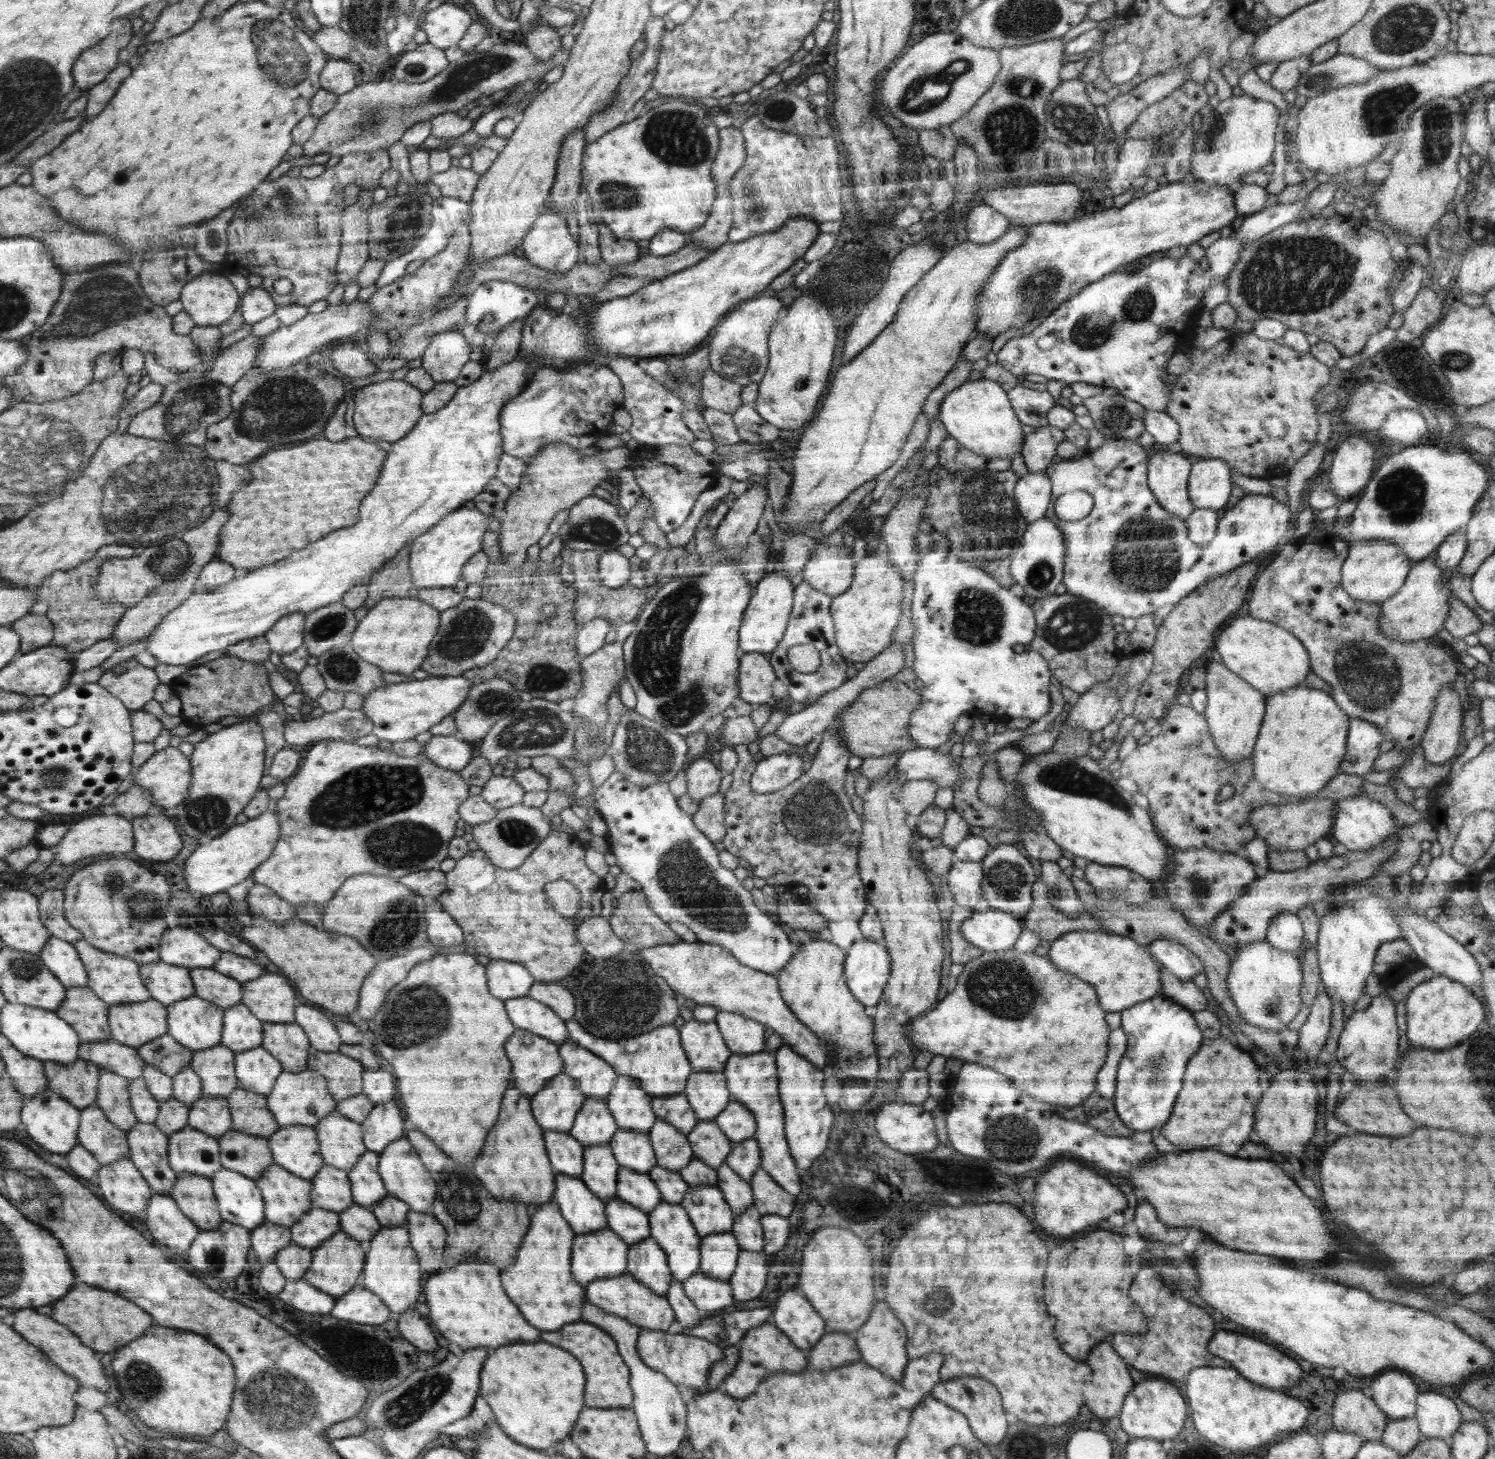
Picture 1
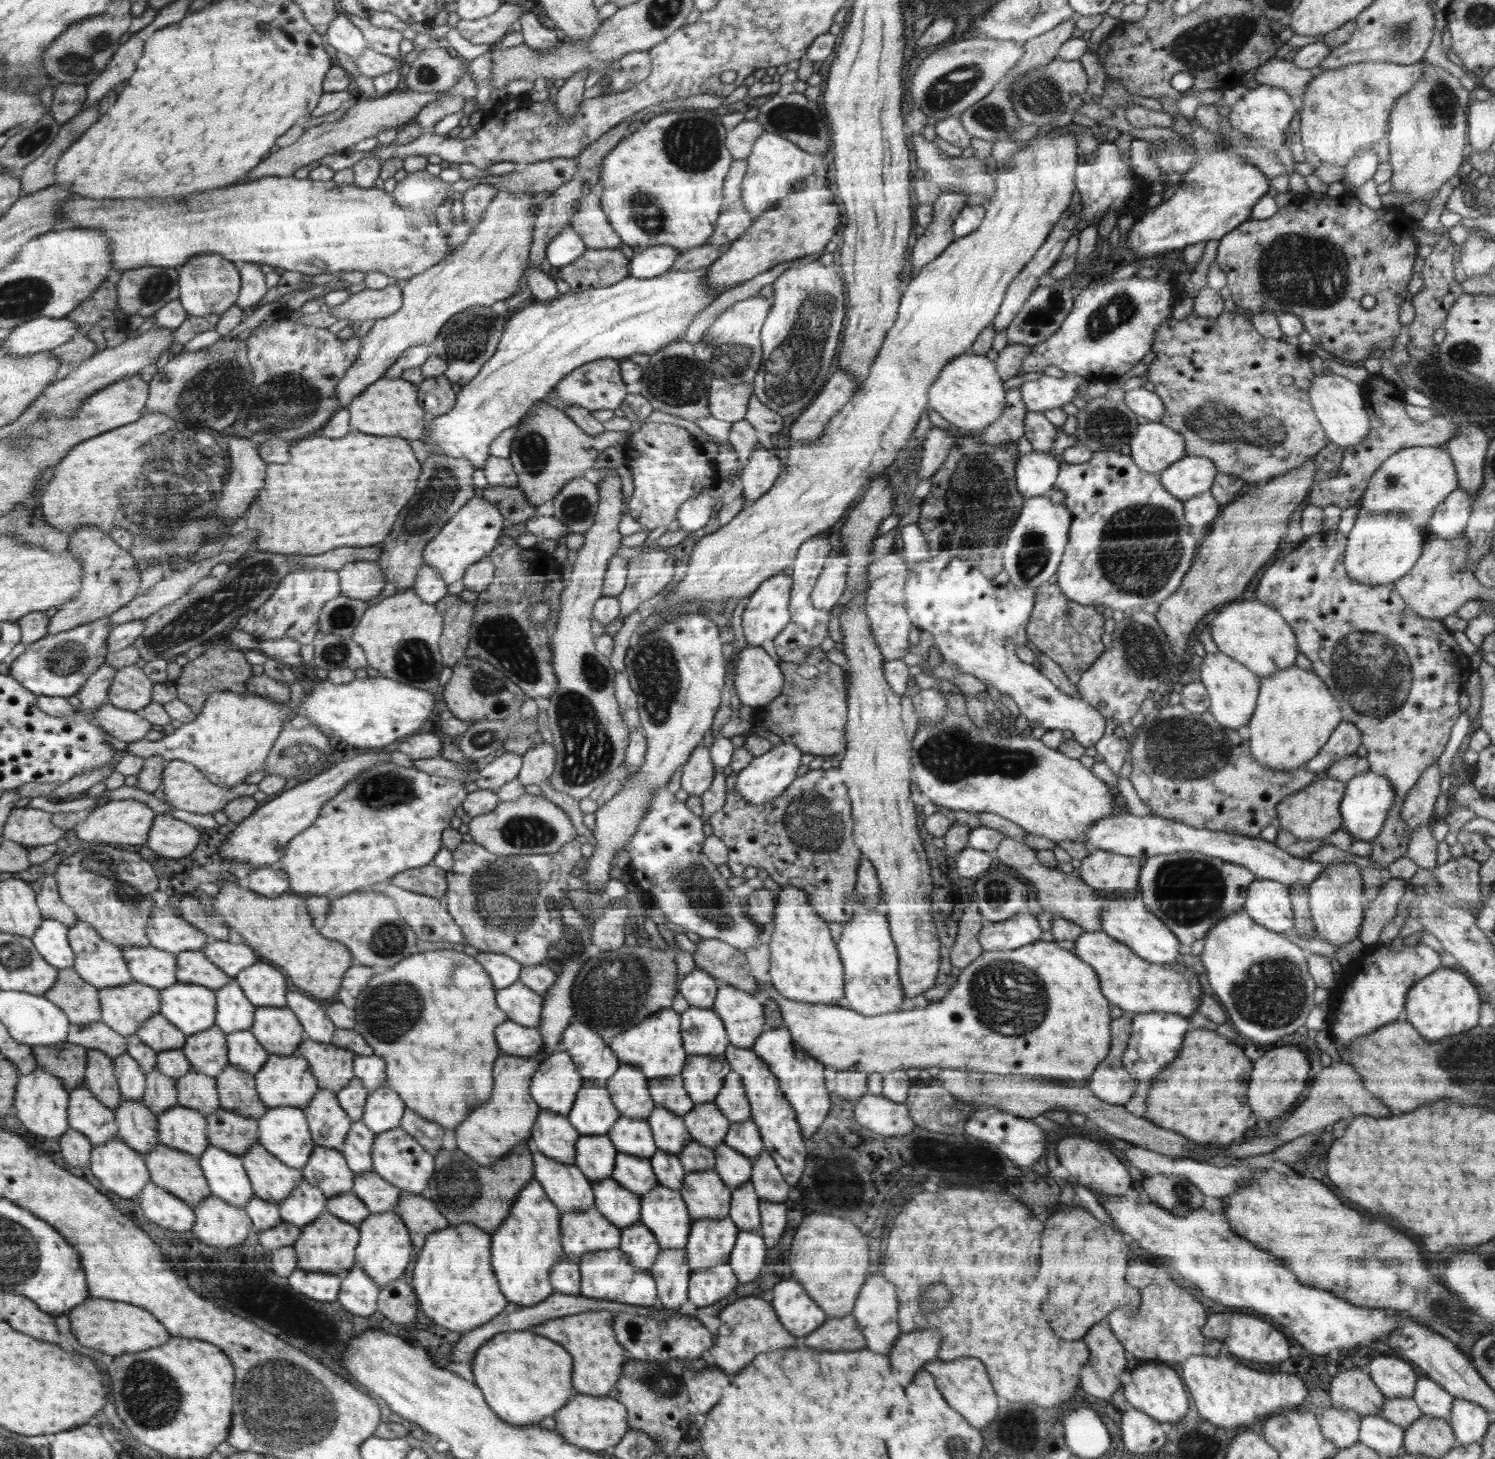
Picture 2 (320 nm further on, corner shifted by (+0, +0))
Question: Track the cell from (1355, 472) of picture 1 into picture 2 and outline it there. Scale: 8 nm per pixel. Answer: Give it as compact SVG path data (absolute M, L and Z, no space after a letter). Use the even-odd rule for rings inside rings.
M1335 373L1315 375L1314 384L1310 386L1310 406L1314 410L1320 425L1329 441L1335 442L1345 450L1357 445L1370 434L1370 419L1364 407L1362 390L1358 384Z

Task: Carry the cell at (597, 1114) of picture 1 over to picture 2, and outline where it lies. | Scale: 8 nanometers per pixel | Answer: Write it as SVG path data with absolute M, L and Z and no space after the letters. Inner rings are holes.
M586 1081L567 1117L580 1135L606 1135L619 1120L618 1111L605 1084Z

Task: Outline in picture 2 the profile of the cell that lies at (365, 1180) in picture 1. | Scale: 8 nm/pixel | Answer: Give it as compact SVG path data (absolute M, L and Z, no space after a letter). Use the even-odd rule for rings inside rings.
M360 1119L353 1122L351 1132L340 1150L347 1161L347 1165L356 1175L374 1171L373 1150L375 1146L375 1131Z

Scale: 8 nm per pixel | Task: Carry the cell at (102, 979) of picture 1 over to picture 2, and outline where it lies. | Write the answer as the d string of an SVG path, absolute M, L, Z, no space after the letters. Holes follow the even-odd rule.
M78 921L74 927L69 928L68 941L75 954L73 969L92 983L92 986L107 989L113 986L130 985L134 982L134 976L129 970L122 948L103 939L88 922Z

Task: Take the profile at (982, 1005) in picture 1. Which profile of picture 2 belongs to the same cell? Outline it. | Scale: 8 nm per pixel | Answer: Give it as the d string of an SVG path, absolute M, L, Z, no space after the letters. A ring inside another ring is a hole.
M1054 940L1051 942L1036 941L1014 950L991 950L984 951L974 962L971 962L966 968L961 969L960 975L955 978L953 987L936 1003L930 1003L926 1008L913 1008L907 1011L898 1011L886 1014L878 1014L876 1016L863 1015L855 1010L841 1007L839 1005L809 1004L798 1001L792 1001L781 995L776 987L768 983L762 983L756 980L759 992L766 991L771 1000L779 1005L785 1026L784 1028L791 1031L791 1037L795 1039L795 1043L802 1047L810 1056L819 1060L824 1066L832 1067L838 1071L860 1071L871 1074L880 1072L886 1074L893 1070L908 1068L930 1068L937 1066L953 1069L970 1069L982 1073L994 1073L999 1075L1016 1075L1018 1077L1044 1078L1048 1076L1048 1082L1084 1082L1084 1078L1088 1078L1092 1074L1092 1070L1106 1058L1108 1048L1110 1048L1110 1004L1108 1000L1102 996L1100 992L1100 984L1098 984L1098 975L1092 966L1088 966L1087 962L1078 960L1078 957L1071 950L1066 950L1057 945Z

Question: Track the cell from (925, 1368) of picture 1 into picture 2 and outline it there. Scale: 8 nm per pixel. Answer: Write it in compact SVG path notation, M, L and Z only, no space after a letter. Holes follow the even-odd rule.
M936 1328L918 1329L911 1333L901 1333L896 1339L895 1348L890 1356L892 1371L900 1374L900 1382L910 1385L928 1363L936 1360L936 1352L940 1348L940 1332Z

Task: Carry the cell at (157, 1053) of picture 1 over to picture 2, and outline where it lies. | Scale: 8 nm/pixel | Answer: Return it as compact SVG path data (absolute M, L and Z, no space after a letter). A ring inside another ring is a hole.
M160 1014L144 1021L136 1033L144 1044L158 1053L163 1050L182 1049L187 1042L187 1035Z

